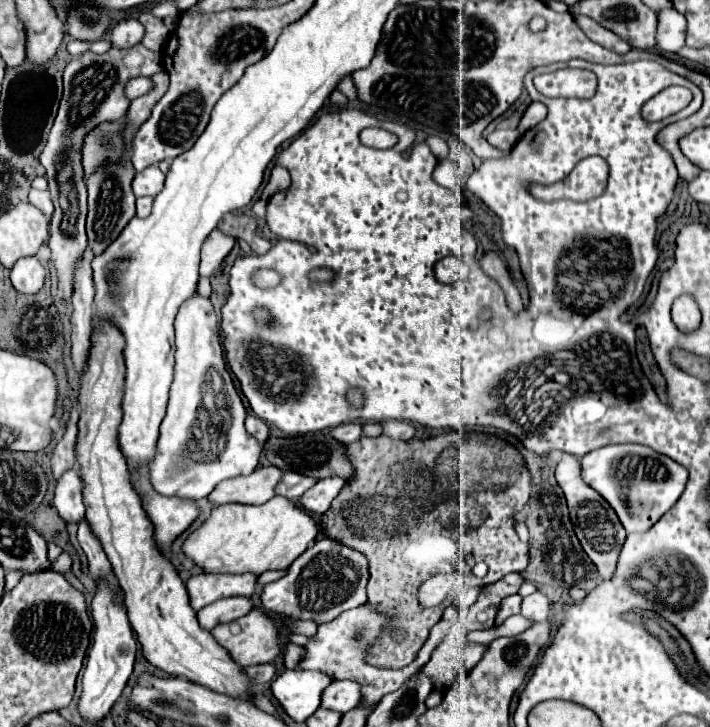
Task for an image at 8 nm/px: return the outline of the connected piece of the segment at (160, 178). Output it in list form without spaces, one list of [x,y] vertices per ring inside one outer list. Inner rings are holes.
[[[153,164],[149,168],[145,168],[143,172],[135,174],[133,180],[133,192],[135,196],[157,196],[163,190],[163,182],[165,182],[165,174]]]

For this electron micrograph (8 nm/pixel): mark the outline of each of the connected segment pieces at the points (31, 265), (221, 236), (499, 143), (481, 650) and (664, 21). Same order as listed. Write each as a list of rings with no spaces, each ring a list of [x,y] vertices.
[[[35,256],[19,258],[11,268],[11,282],[21,294],[37,294],[45,282],[45,268]]]
[[[219,228],[209,236],[209,240],[205,240],[203,248],[201,248],[201,268],[199,274],[201,276],[211,276],[219,264],[223,262],[223,258],[231,252],[235,244],[235,238],[221,232]]]
[[[495,130],[487,136],[487,142],[501,152],[509,152],[519,138],[521,138],[519,130]]]
[[[469,642],[467,648],[465,648],[465,666],[467,666],[467,670],[471,670],[483,658],[485,652],[487,652],[487,644]]]
[[[663,8],[657,12],[657,46],[665,52],[679,52],[685,46],[685,16],[675,8]]]

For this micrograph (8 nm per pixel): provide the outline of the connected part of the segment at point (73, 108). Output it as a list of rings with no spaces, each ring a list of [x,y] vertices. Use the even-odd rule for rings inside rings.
[[[137,44],[129,50],[107,50],[105,54],[97,56],[91,50],[85,54],[73,58],[65,72],[63,72],[63,98],[61,106],[55,118],[55,124],[49,132],[49,140],[39,156],[41,166],[47,172],[49,180],[49,192],[51,200],[55,204],[53,220],[51,220],[51,260],[57,268],[59,276],[59,298],[69,306],[73,284],[71,284],[71,272],[75,268],[75,260],[79,260],[79,252],[87,246],[87,234],[85,234],[85,216],[87,216],[87,188],[83,178],[83,166],[81,166],[81,148],[85,136],[103,122],[119,120],[127,114],[127,106],[131,104],[123,96],[123,88],[127,80],[135,76],[153,76],[155,72],[163,70],[161,66],[161,54],[145,48],[143,44]]]

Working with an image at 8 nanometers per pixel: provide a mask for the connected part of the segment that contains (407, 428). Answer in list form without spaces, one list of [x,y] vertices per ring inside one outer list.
[[[389,420],[389,422],[379,422],[381,430],[385,436],[393,438],[393,440],[409,440],[415,436],[415,428],[409,422],[397,422],[397,420]]]

